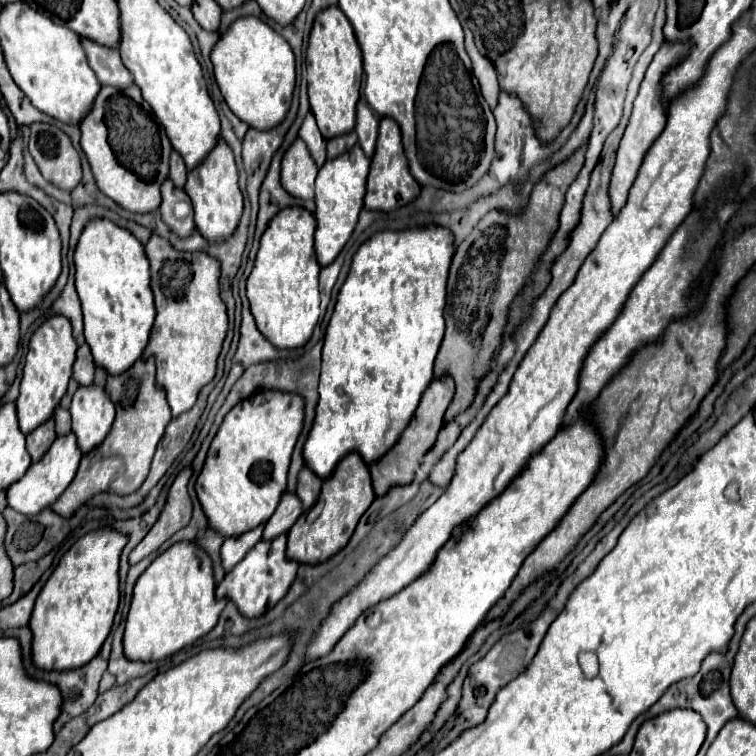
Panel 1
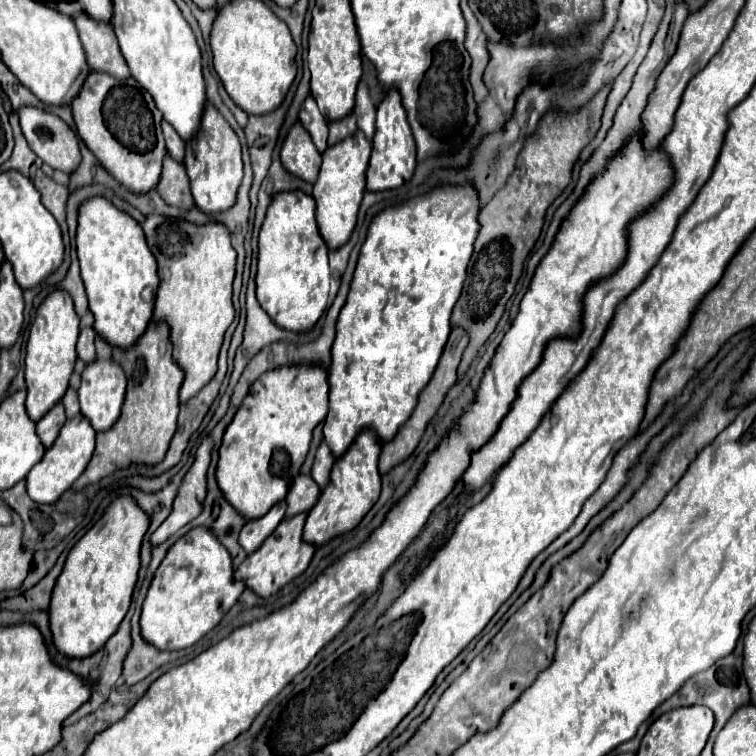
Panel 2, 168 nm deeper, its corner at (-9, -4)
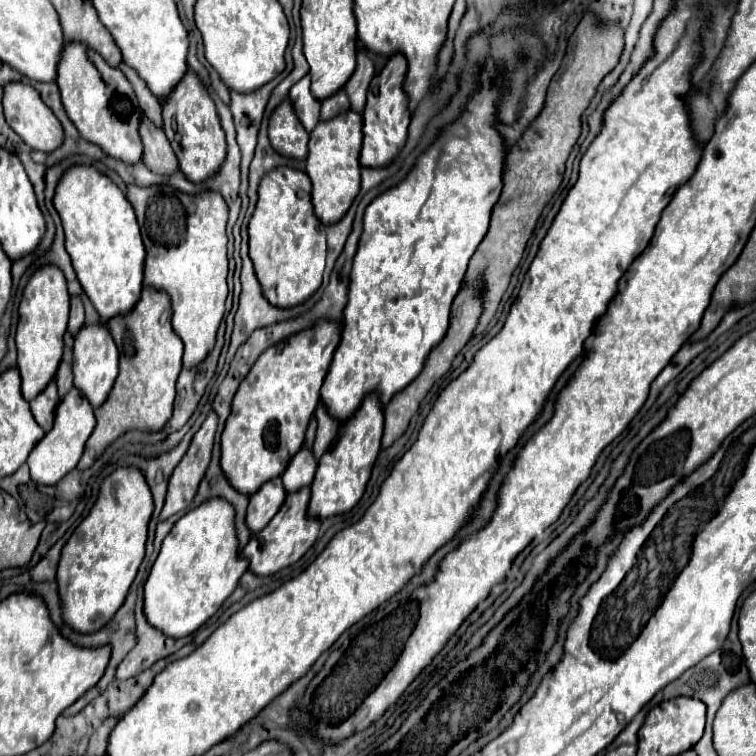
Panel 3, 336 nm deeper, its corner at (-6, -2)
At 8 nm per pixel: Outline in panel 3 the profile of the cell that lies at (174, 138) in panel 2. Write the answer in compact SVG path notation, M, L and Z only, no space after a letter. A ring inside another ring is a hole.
M121 64L119 68L127 76L127 80L135 86L135 92L137 92L137 98L139 98L139 106L143 106L143 112L147 114L147 118L153 120L153 124L157 124L159 128L163 128L163 116L161 116L161 104L159 104L159 100L147 90L145 82L129 66Z

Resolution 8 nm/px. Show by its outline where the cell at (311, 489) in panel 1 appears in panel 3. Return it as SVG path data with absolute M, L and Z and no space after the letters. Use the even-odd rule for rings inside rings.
M323 404L317 406L315 416L317 416L319 426L317 426L317 436L315 436L315 444L313 444L313 454L315 454L315 460L319 460L323 456L323 452L327 452L327 448L335 442L337 432L339 432L339 422L327 414L327 408Z

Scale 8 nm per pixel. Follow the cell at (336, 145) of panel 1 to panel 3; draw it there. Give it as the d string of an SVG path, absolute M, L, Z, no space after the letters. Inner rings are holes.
M341 90L335 96L331 96L331 98L321 102L321 122L333 120L335 116L339 116L341 112L347 112L347 110L349 110L347 94L343 94L343 90Z

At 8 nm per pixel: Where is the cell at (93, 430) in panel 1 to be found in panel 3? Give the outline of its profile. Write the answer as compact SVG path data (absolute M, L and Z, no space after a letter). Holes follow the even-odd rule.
M85 324L81 328L81 332L75 336L75 348L73 348L75 382L73 382L73 386L89 400L89 404L93 408L103 406L103 402L107 400L107 396L115 384L115 378L119 374L117 360L119 360L117 346L105 326L87 326Z

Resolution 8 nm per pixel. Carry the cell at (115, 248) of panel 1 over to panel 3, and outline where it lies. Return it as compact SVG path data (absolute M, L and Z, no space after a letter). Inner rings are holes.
M73 166L59 180L53 204L55 204L55 208L61 216L63 228L67 232L65 248L67 248L71 260L73 260L75 274L77 274L83 290L85 290L85 294L93 302L95 310L99 312L99 316L103 320L111 320L115 316L129 314L135 308L135 304L139 302L141 290L143 290L145 246L141 242L141 232L139 232L137 220L135 220L135 212L133 212L131 204L125 200L123 192L107 176L99 174L95 168L91 168L91 166Z

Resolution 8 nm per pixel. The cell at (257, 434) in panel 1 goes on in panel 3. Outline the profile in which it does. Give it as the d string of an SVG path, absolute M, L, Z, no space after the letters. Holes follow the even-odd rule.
M319 320L313 328L303 330L271 348L267 348L247 378L241 382L235 398L233 398L233 408L227 418L225 430L221 434L221 468L229 484L245 494L253 496L265 482L281 476L285 468L289 466L291 458L301 450L303 440L305 440L305 430L309 426L309 418L313 416L319 400L321 400L321 384L327 376L329 364L333 360L333 352L339 344L341 336L341 326L329 320Z

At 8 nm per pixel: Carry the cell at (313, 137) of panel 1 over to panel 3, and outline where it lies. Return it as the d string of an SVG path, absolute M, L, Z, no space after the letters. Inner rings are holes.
M309 76L301 78L289 92L289 100L293 102L293 108L295 108L295 114L297 118L301 120L301 124L305 126L307 132L315 130L317 122L319 122L319 108L321 108L321 102L315 100L309 92Z

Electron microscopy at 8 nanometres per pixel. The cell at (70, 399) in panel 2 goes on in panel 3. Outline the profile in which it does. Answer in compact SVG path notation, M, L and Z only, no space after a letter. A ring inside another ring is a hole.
M61 362L61 368L55 376L57 388L59 388L59 396L63 398L63 394L67 394L71 390L71 366L67 362Z

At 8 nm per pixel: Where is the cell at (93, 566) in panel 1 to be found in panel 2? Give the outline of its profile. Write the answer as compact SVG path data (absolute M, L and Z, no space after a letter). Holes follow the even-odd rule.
M118 496L112 504L104 510L102 518L74 544L70 550L64 570L56 580L52 602L50 602L50 630L54 636L54 644L60 652L72 658L86 658L100 650L106 640L118 630L122 618L128 612L132 592L138 580L140 570L140 546L142 538L150 526L150 518L142 512L132 496Z

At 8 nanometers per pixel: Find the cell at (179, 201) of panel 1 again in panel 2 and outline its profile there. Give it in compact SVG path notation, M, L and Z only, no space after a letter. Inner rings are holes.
M166 154L166 160L162 162L162 180L158 180L158 188L156 190L158 190L158 194L168 204L180 206L184 210L188 210L188 208L194 206L186 170L170 154Z

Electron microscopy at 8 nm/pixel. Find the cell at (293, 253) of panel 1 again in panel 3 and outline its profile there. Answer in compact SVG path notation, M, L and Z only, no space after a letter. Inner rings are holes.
M287 168L263 178L259 202L249 222L249 256L271 306L293 308L311 298L323 282L325 254L325 226L313 214L309 176Z

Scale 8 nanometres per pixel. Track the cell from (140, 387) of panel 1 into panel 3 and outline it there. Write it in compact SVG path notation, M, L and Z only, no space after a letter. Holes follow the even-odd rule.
M143 288L141 300L131 314L107 322L107 328L119 346L119 378L115 380L111 398L107 398L107 406L103 406L103 410L95 410L97 426L87 440L87 450L83 452L77 470L91 468L105 448L125 432L159 432L171 420L175 382L181 372L183 356L183 342L171 328L171 312L171 302L165 292Z

